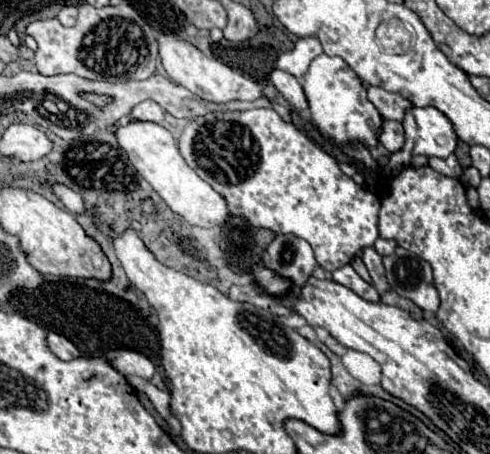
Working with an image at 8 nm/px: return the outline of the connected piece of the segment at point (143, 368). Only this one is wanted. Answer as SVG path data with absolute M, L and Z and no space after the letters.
M111 349L107 357L123 375L137 375L141 379L151 379L155 375L155 365L135 349Z

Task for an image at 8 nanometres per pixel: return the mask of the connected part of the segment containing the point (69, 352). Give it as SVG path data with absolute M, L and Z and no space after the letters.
M49 331L49 333L47 333L47 345L49 345L49 349L51 349L59 359L63 359L63 361L69 361L69 359L79 357L77 347L75 347L67 337L63 337L63 335L59 335L59 333Z

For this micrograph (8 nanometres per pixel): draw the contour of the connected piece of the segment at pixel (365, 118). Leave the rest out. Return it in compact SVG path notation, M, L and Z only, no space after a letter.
M325 53L315 57L303 77L303 91L309 101L311 121L321 129L323 135L345 145L377 145L377 137L381 131L381 115L375 109L375 105L367 99L361 79L351 71L351 67L347 67L347 63L341 57L329 57Z

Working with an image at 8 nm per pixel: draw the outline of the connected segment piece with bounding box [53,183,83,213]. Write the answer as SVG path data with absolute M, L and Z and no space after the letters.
M59 183L53 185L53 191L55 191L55 195L63 201L63 205L65 205L71 213L81 213L81 211L83 211L83 201L81 201L81 197L79 197L75 191L71 191L69 187L59 185Z

